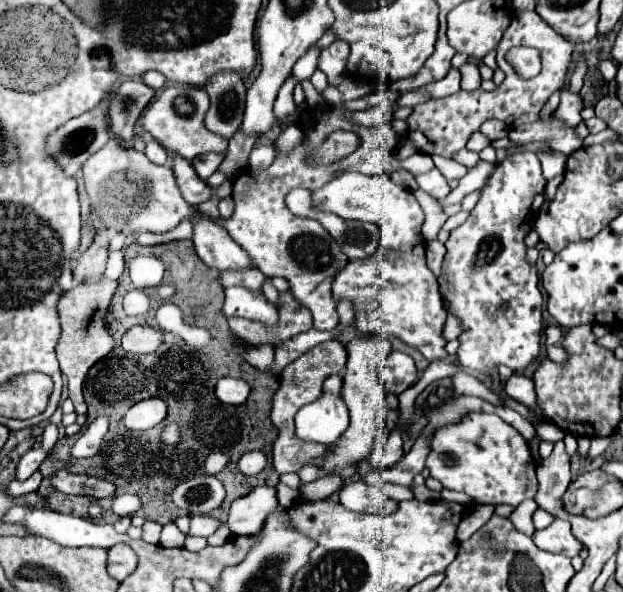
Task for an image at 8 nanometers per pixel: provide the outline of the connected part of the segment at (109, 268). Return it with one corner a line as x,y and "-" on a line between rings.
122,250
110,252
104,276
106,276
108,280
116,280
116,282
118,282
118,278
120,278
122,272
124,272
124,252
122,252

